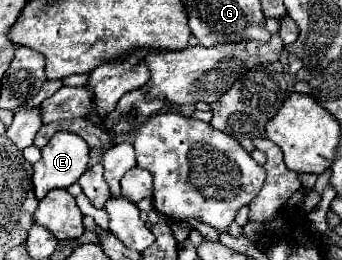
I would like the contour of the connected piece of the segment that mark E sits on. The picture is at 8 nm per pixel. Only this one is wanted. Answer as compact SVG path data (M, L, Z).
M58 131L46 147L42 159L34 165L34 191L44 199L50 189L68 189L86 171L90 147L86 141L70 131Z

